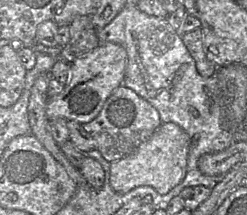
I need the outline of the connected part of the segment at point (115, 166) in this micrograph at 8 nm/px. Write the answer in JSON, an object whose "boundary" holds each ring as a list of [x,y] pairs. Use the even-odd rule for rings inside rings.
{"boundary":[[[175,123],[161,126],[128,156],[110,162],[110,185],[116,193],[125,194],[138,186],[151,186],[165,195],[182,182],[187,171],[190,137]]]}

